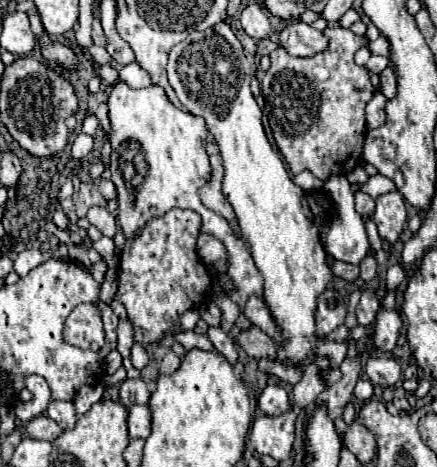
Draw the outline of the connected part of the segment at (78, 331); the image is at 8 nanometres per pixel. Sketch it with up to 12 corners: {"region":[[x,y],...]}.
{"region":[[79,304],[65,322],[65,340],[81,350],[103,346],[97,304]]}

